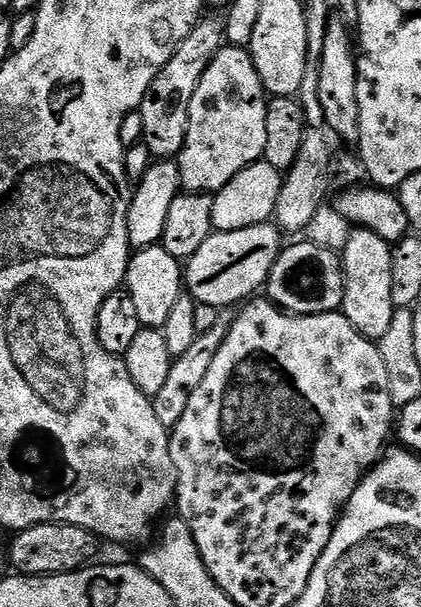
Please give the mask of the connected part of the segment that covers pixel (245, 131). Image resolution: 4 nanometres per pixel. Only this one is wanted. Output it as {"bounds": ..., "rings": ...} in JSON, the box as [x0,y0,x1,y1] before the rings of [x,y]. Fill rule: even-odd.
{"bounds":[178,48,268,195],"rings":[[[247,48],[220,49],[210,67],[206,67],[194,99],[190,99],[186,143],[178,158],[180,183],[187,192],[214,195],[226,187],[238,171],[263,158],[268,103],[264,84]]]}

